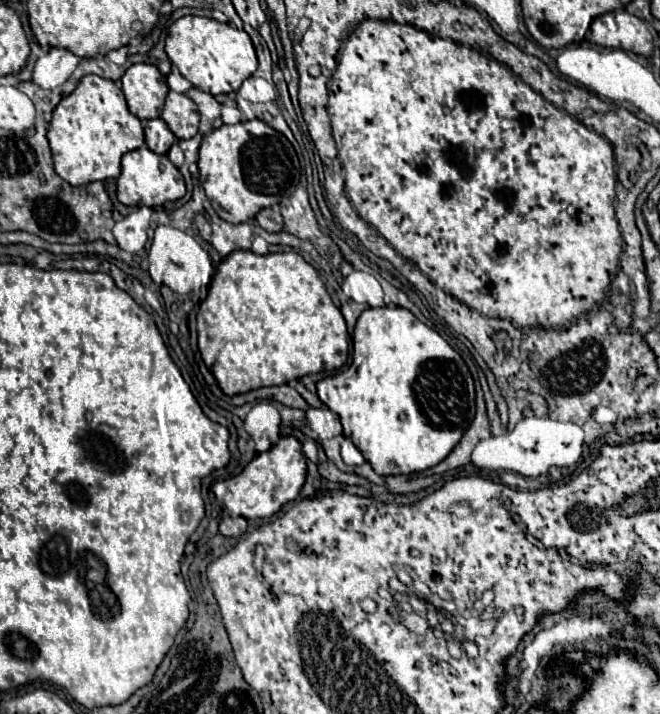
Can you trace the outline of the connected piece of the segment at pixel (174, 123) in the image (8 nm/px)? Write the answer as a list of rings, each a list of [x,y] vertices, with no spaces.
[[[168,92],[164,104],[164,122],[176,134],[176,138],[192,138],[198,132],[198,106],[186,96]]]

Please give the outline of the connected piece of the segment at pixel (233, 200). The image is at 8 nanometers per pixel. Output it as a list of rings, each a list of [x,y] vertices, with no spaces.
[[[262,120],[240,122],[234,126],[224,124],[206,134],[200,144],[198,168],[200,184],[208,200],[216,206],[216,214],[230,224],[254,220],[262,208],[290,196],[300,180],[298,158],[292,144]]]

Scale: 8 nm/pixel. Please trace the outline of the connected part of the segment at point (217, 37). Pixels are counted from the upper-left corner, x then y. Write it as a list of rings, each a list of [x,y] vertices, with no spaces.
[[[182,16],[176,20],[168,28],[166,54],[194,88],[200,88],[212,96],[228,94],[232,90],[236,92],[240,84],[256,72],[258,66],[252,40],[244,30],[204,16]]]

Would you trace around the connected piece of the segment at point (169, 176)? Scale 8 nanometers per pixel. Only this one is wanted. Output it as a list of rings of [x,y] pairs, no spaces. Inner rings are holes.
[[[140,146],[122,156],[122,172],[118,176],[118,200],[126,206],[160,206],[186,194],[180,170],[164,156],[154,154],[148,146]]]

